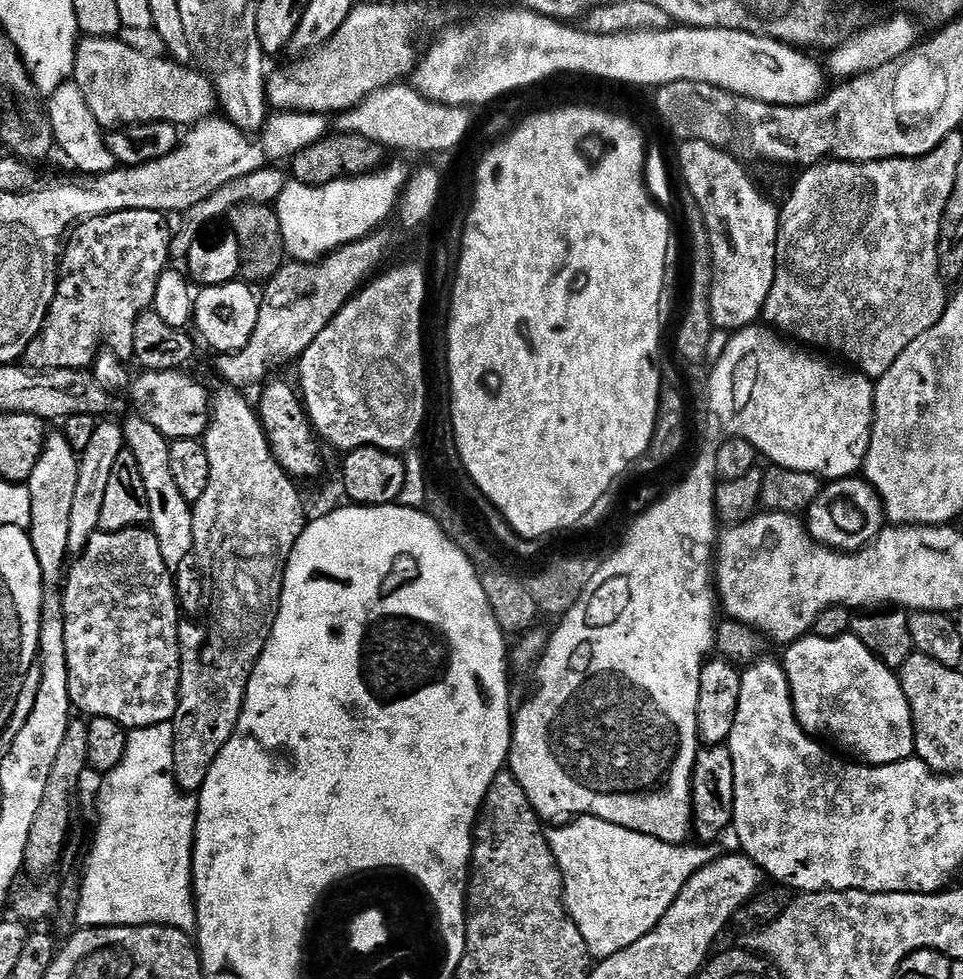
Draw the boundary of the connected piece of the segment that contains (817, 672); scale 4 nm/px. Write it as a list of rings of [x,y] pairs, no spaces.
[[[809,634],[787,645],[783,652],[782,663],[792,691],[792,705],[798,722],[809,736],[829,745],[837,744],[832,746],[841,753],[849,752],[844,754],[870,765],[893,764],[916,756],[912,711],[900,685],[900,677],[893,669],[887,668],[858,637],[845,634],[824,638]]]

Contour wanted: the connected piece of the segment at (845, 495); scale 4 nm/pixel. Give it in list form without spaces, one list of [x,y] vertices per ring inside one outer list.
[[[863,478],[831,481],[806,513],[808,532],[812,539],[838,552],[859,552],[867,548],[886,527],[884,504],[872,485]]]

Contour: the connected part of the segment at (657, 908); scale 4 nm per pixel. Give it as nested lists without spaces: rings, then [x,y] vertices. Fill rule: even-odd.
[[[577,816],[553,828],[556,829],[554,829],[553,832],[551,829],[551,831],[547,833],[548,845],[554,854],[554,858],[558,862],[560,873],[564,879],[564,905],[568,907],[568,913],[574,922],[574,926],[578,926],[582,938],[586,938],[588,951],[596,958],[613,956],[614,954],[618,954],[618,950],[626,950],[626,946],[634,946],[634,942],[638,942],[638,938],[650,934],[650,930],[654,930],[654,926],[658,926],[662,914],[666,914],[666,910],[670,910],[670,906],[674,906],[673,889],[670,890],[663,884],[664,876],[660,872],[680,872],[680,877],[678,878],[679,883],[685,884],[686,882],[690,882],[690,878],[694,878],[694,874],[698,874],[698,870],[702,870],[702,866],[706,866],[714,859],[713,853],[708,853],[707,850],[704,849],[707,847],[696,846],[700,848],[688,848],[689,846],[662,842],[653,836],[638,834],[634,830],[626,830],[626,826],[614,826],[614,822],[606,822],[597,816]]]

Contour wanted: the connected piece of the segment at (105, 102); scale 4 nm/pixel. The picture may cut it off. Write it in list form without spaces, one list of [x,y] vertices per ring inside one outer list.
[[[90,36],[81,39],[76,46],[74,83],[84,91],[84,97],[90,106],[93,118],[104,130],[111,129],[113,126],[158,122],[193,126],[211,117],[218,108],[216,85],[203,71],[186,64],[178,64],[164,56],[138,54],[138,50],[126,46],[120,38]]]

